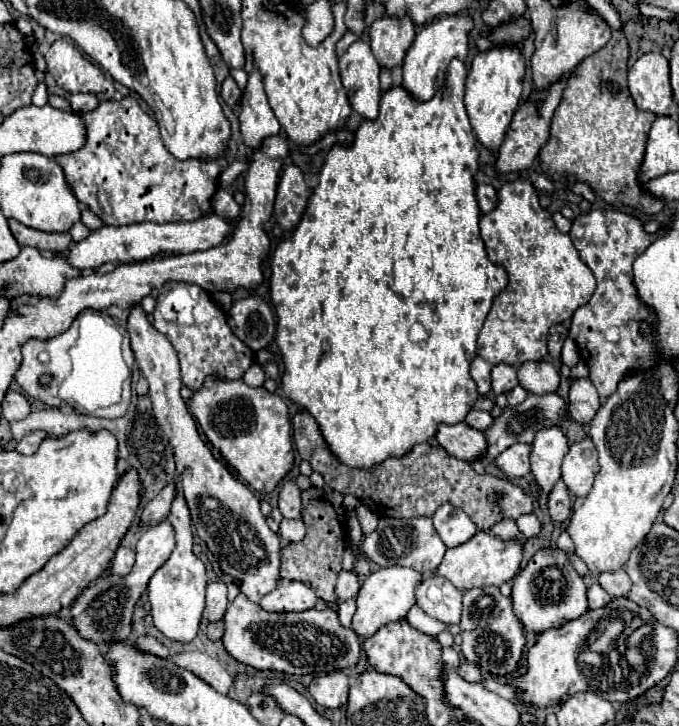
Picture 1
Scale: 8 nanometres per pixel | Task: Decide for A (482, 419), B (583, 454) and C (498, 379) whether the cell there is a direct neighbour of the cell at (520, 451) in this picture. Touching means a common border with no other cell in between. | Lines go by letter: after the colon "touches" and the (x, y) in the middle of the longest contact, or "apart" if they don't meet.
A: apart
B: apart
C: apart

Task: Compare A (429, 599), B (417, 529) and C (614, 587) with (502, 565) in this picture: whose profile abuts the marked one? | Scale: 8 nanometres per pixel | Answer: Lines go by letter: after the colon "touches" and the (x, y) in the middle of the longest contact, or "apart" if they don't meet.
A: touches (449, 581)
B: touches (440, 561)
C: apart

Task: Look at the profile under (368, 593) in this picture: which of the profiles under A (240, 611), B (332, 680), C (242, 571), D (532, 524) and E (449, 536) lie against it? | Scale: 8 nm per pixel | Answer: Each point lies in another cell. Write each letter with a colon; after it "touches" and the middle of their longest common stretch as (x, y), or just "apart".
A: touches (357, 632)
B: apart
C: apart
D: apart
E: apart

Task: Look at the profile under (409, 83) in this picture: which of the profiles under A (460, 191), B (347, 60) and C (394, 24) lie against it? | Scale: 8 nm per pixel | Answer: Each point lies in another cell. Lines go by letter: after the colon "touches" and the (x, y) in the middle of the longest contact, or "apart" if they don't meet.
A: touches (436, 91)
B: apart
C: touches (408, 49)

